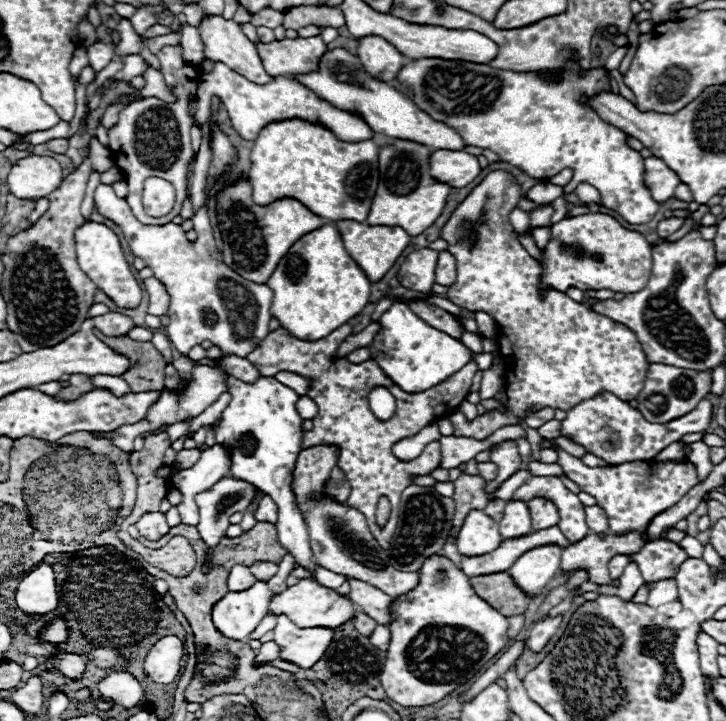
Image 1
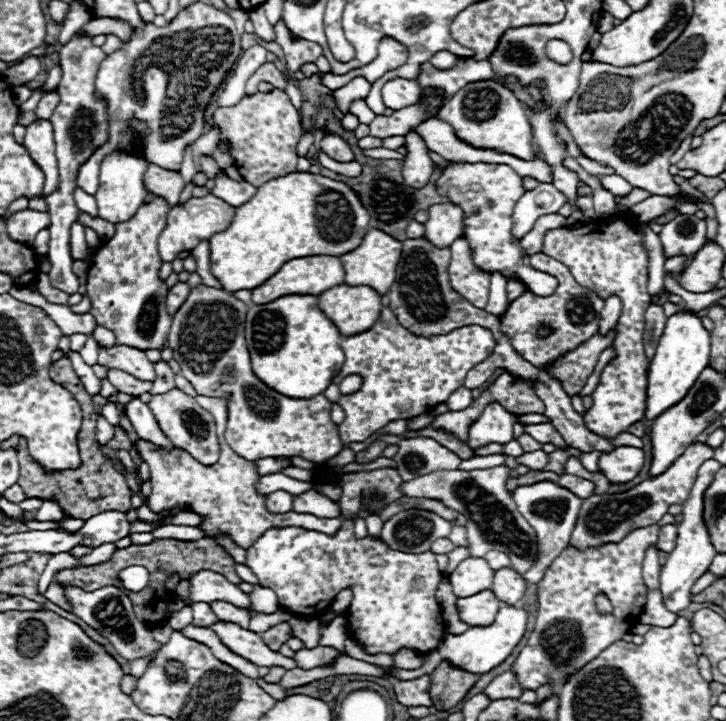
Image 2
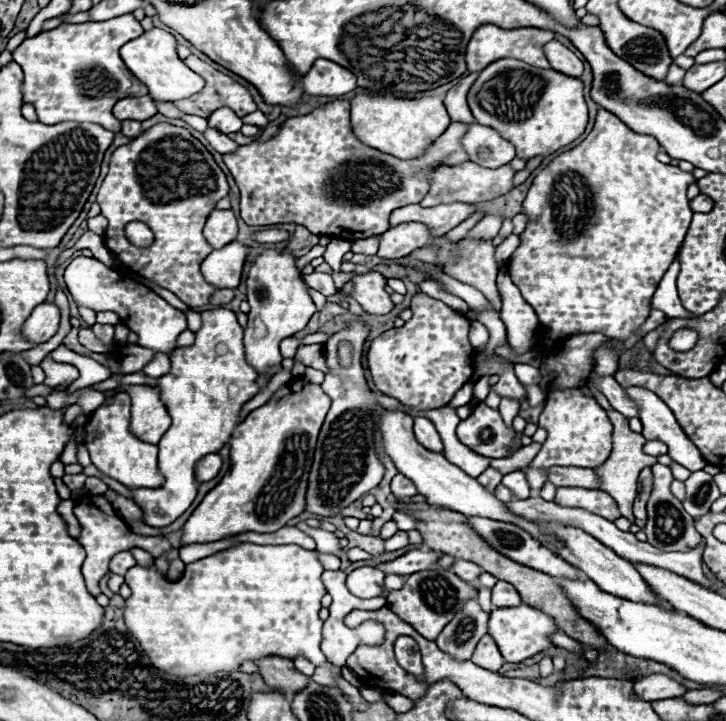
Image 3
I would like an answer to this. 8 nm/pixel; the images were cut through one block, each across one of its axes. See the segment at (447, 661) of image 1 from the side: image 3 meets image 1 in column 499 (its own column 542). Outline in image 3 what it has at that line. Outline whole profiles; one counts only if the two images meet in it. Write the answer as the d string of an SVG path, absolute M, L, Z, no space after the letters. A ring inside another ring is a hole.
M520 604L514 608L496 608L490 612L490 622L488 622L488 634L494 638L494 642L498 644L504 662L510 664L518 664L524 662L526 658L532 658L534 654L540 654L548 648L552 648L552 634L560 632L560 628L556 626L556 622L552 618L548 618L548 614L528 606L528 604Z

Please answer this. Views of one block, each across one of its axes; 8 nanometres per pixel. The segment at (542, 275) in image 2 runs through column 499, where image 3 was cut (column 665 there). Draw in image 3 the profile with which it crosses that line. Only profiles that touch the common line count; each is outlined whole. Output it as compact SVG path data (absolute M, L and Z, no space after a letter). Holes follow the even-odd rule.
M600 108L598 116L596 116L596 124L592 128L592 132L572 150L560 154L558 158L554 158L532 182L528 196L522 204L522 214L528 216L526 228L520 234L520 246L514 250L514 254L508 260L508 274L512 278L512 282L516 282L518 290L522 292L524 300L536 310L538 318L540 318L540 326L542 326L542 334L540 334L540 346L542 352L548 352L550 346L558 344L560 340L578 334L578 332L600 332L612 338L620 338L624 340L626 348L632 348L640 336L634 336L634 330L648 318L650 314L650 298L660 282L660 278L664 276L664 272L668 270L668 266L674 262L676 252L686 236L686 230L690 226L693 212L689 206L689 200L686 192L688 184L694 182L694 176L688 172L682 172L678 166L670 166L670 164L662 164L656 160L656 155L660 151L656 138L646 136L646 134L636 134L632 132L628 126L624 126L624 122L620 122L620 118L616 118L612 112Z

